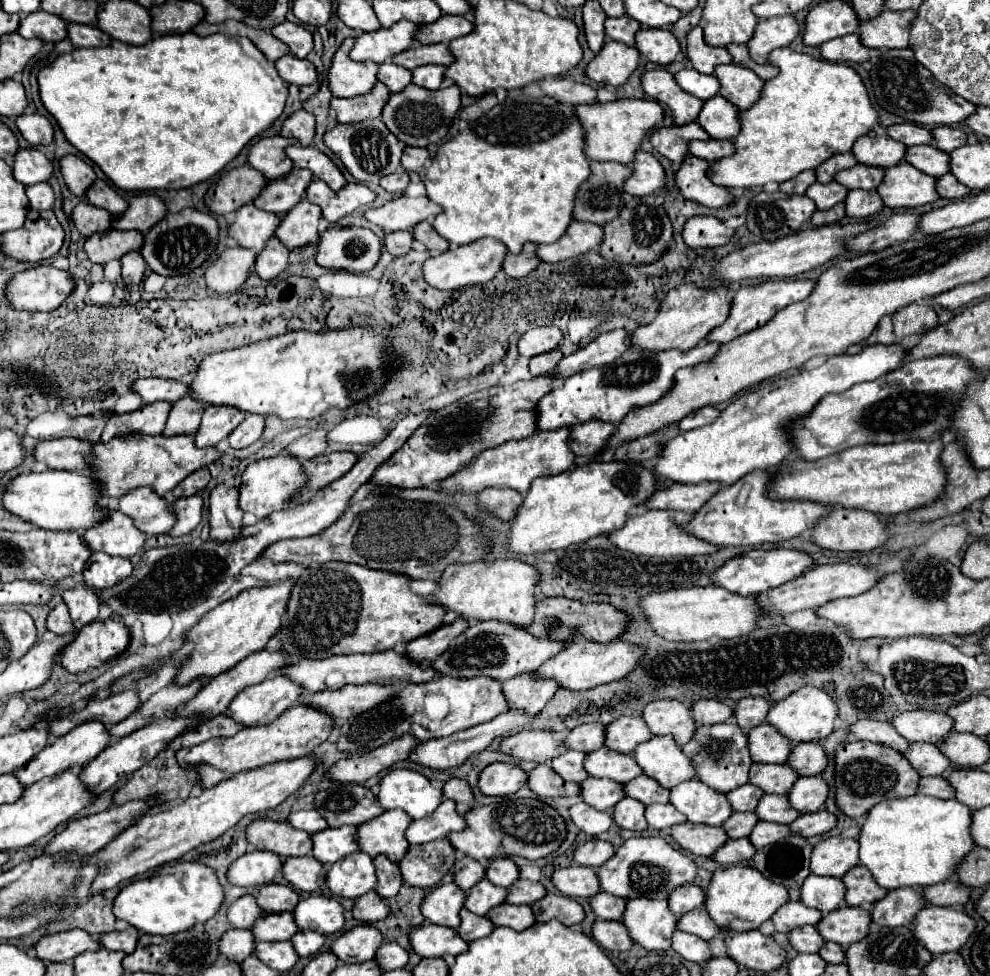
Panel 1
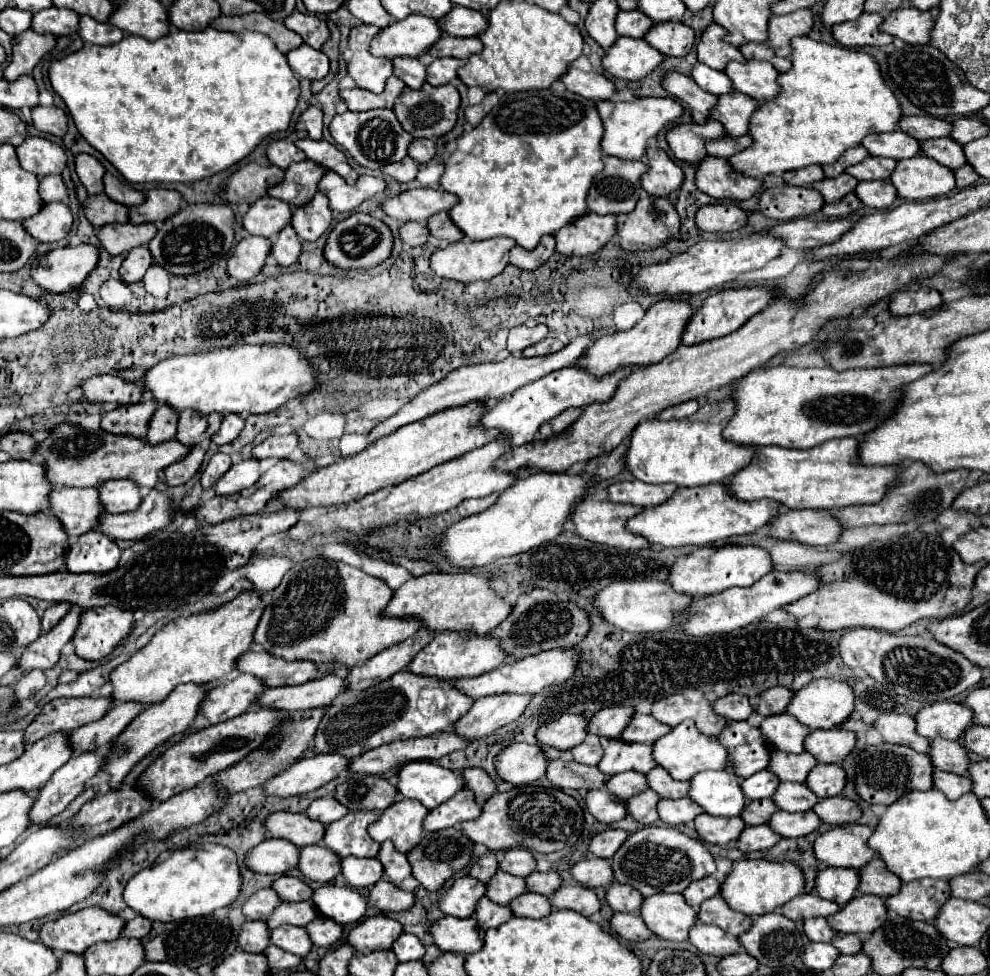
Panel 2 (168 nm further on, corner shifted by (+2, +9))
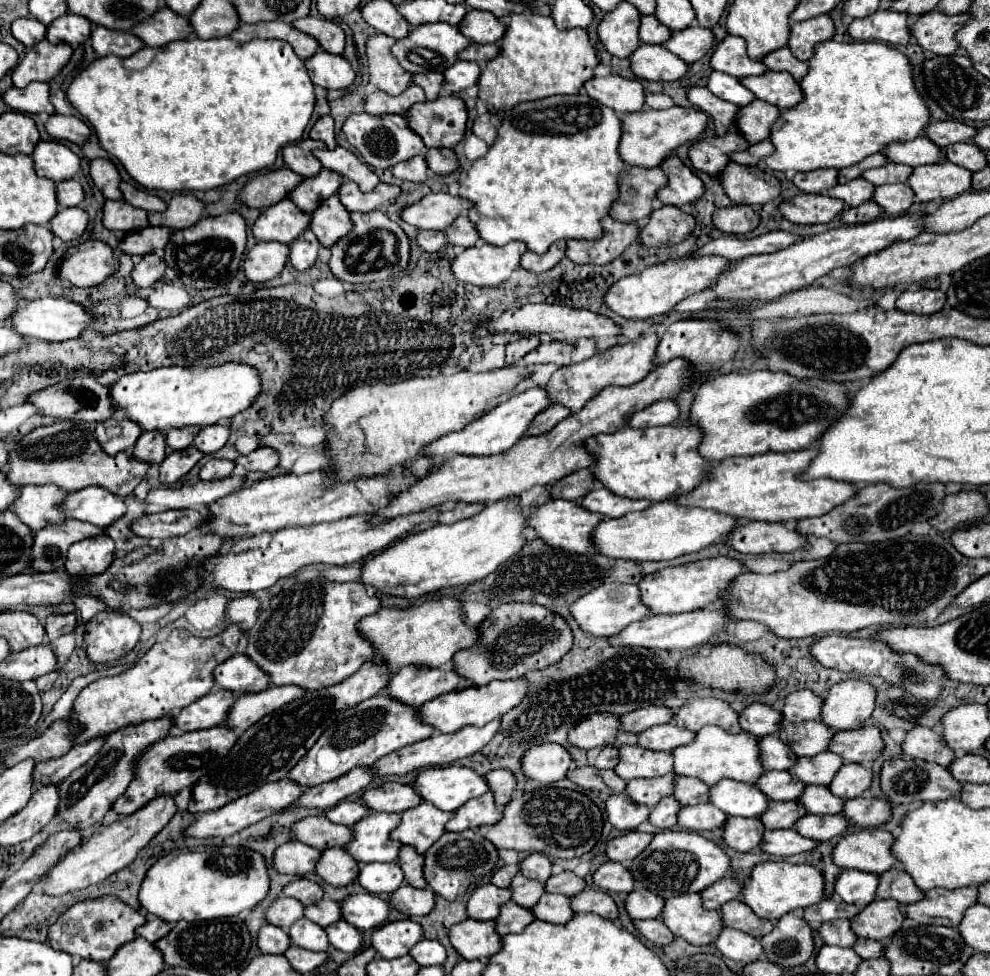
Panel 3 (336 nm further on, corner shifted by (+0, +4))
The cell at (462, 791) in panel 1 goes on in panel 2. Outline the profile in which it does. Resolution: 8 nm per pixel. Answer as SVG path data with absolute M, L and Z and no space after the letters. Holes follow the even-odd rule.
M467 768L463 772L463 778L467 782L467 788L475 792L479 804L485 804L497 792L495 780L483 768Z

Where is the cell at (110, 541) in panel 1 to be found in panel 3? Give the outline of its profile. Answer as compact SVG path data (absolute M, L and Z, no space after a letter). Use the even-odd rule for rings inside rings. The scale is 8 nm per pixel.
M23 485L21 497L15 501L13 511L17 511L19 519L33 531L49 525L61 525L67 515L61 507L57 507L57 503L61 503L65 495L69 493L53 485Z

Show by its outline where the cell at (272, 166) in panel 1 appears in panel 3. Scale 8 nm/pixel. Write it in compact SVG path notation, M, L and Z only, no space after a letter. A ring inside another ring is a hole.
M291 143L283 147L283 161L291 171L299 173L301 177L313 177L321 169L321 163L313 157L311 149L305 147L303 143Z

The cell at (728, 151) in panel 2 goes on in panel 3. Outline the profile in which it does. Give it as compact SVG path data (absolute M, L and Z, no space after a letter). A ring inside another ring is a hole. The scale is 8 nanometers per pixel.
M765 139L761 143L749 145L745 151L737 151L737 153L729 155L729 159L739 163L739 165L759 165L761 159L771 155L771 153L773 153L773 145L769 143L769 139Z

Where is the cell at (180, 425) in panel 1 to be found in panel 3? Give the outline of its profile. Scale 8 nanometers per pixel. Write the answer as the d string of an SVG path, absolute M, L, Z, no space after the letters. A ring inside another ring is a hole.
M143 431L133 447L133 457L159 465L165 459L165 447L167 443L163 431Z

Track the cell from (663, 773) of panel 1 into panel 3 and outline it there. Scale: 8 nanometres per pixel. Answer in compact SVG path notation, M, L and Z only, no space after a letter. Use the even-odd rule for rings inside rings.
M707 725L701 731L697 731L693 743L673 749L671 755L675 759L677 775L701 779L707 785L713 785L723 777L729 777L735 781L745 781L745 783L755 783L765 773L759 763L759 747L757 747L757 739L753 735L749 735L749 733L729 735L729 733L721 731L721 727L715 727L715 725Z

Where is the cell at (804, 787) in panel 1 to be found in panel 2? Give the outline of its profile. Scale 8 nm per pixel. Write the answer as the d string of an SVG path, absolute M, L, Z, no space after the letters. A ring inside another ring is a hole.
M819 764L807 778L807 786L815 790L815 794L823 794L821 798L839 796L845 788L845 782L847 774L839 764Z

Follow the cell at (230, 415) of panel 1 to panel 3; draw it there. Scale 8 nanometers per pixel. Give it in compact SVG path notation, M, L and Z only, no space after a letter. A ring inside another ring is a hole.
M181 427L181 429L169 429L167 431L167 445L175 451L179 449L187 449L193 439L197 437L197 427Z

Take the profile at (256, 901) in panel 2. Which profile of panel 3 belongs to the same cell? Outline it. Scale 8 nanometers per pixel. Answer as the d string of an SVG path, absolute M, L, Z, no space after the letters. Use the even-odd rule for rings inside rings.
M279 895L273 901L273 905L265 911L267 923L277 925L283 931L287 931L295 923L295 919L301 919L301 917L303 917L303 905L297 899L291 899L285 895Z

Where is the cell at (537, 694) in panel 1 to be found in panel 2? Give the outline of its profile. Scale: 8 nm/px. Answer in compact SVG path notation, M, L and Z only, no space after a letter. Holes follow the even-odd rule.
M503 696L503 698L479 698L471 706L467 714L463 714L451 732L459 734L465 740L479 740L483 736L493 734L495 730L507 726L509 722L517 720L531 696Z

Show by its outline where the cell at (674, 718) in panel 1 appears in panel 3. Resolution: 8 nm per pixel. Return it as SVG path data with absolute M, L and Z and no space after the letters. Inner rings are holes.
M699 697L679 707L673 713L673 723L689 731L699 731L705 725L717 725L735 735L741 731L737 717L737 711L733 711L729 703L713 697Z

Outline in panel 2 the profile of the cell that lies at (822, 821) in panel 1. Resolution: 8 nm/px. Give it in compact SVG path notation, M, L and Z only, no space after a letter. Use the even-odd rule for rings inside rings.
M831 796L831 798L823 798L815 804L815 814L819 814L819 818L825 824L851 824L857 822L861 818L861 806L849 798L843 796Z

